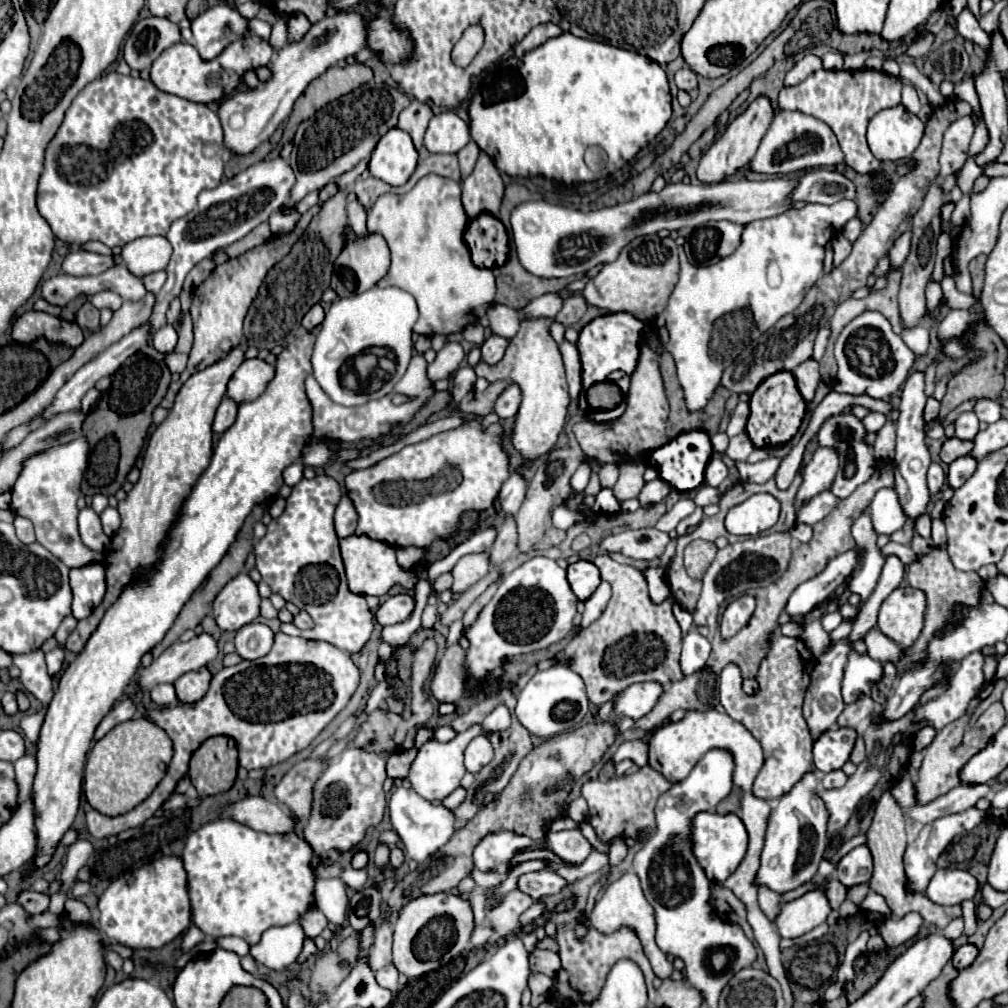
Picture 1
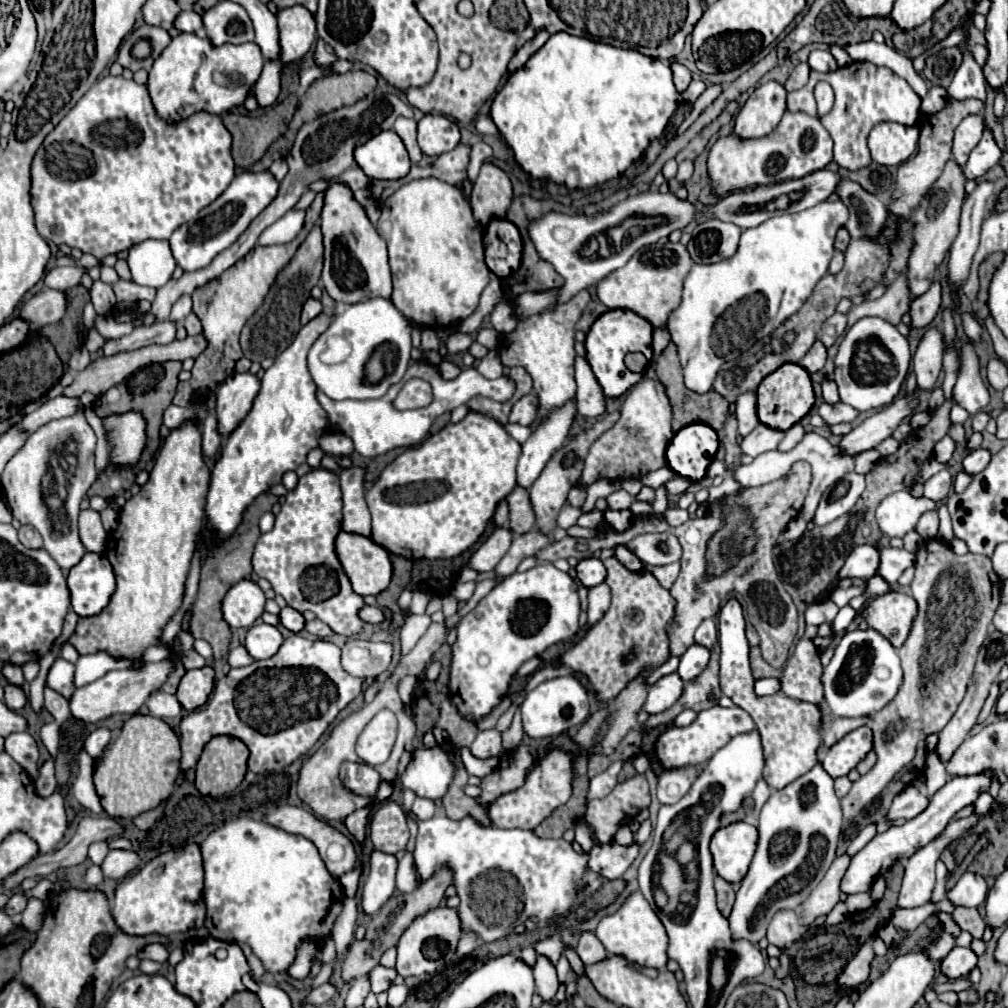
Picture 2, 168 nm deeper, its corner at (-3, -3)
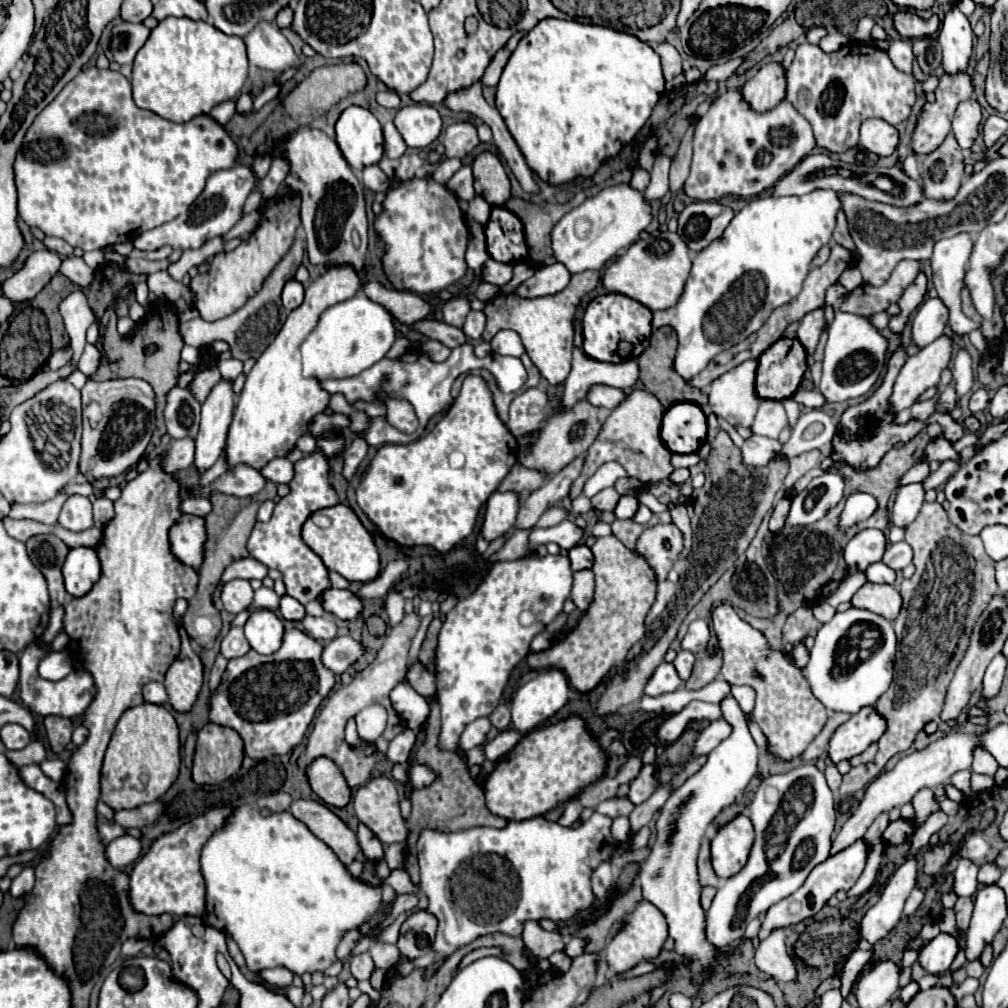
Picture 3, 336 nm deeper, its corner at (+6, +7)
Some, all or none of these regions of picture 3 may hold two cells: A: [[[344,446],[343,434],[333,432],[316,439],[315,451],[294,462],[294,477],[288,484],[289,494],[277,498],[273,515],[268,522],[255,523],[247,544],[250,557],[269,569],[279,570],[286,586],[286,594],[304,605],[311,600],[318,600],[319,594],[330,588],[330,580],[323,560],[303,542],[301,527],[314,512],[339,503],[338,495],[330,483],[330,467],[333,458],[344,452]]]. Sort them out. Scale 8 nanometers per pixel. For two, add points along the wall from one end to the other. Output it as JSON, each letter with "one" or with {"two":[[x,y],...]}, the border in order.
{"A":"one"}

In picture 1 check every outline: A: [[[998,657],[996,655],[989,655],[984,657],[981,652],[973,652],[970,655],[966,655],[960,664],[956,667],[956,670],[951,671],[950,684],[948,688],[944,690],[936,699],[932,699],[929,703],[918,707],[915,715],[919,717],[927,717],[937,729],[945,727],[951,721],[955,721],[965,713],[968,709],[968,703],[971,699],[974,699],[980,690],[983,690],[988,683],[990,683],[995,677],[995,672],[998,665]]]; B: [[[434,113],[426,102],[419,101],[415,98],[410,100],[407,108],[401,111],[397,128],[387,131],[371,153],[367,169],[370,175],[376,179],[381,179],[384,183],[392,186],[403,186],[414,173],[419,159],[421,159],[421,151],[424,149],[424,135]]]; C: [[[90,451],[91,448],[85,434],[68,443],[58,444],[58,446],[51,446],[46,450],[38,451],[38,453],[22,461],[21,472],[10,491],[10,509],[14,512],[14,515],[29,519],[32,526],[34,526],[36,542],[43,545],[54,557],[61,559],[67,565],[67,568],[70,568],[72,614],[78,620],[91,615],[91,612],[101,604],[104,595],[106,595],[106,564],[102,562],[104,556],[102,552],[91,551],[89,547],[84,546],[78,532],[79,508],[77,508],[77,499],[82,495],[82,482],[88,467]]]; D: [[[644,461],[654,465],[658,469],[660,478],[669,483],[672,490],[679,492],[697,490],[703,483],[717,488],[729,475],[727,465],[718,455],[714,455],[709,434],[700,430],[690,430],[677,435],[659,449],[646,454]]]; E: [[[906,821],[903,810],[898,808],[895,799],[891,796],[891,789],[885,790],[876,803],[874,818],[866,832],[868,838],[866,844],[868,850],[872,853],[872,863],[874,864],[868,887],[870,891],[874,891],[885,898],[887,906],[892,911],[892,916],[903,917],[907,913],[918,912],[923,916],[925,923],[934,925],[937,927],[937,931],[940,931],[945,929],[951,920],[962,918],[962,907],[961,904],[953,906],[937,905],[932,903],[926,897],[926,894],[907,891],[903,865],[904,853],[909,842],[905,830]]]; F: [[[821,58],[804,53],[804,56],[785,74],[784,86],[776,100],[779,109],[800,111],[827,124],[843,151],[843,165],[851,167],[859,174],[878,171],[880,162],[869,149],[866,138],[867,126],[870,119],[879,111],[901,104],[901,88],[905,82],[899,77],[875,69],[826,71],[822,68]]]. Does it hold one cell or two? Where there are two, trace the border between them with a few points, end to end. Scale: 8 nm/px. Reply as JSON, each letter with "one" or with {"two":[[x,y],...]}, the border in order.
{"A":{"two":[[984,657],[982,665],[983,681],[980,689]]},"B":{"two":[[397,128],[403,130],[410,137],[412,145],[420,153]]},"C":{"two":[[101,562],[92,561],[85,565],[70,568]]},"D":{"two":[[713,454],[707,461],[704,469],[704,482]]},"E":"one","F":{"two":[[822,68],[814,70],[794,85],[784,86]]}}

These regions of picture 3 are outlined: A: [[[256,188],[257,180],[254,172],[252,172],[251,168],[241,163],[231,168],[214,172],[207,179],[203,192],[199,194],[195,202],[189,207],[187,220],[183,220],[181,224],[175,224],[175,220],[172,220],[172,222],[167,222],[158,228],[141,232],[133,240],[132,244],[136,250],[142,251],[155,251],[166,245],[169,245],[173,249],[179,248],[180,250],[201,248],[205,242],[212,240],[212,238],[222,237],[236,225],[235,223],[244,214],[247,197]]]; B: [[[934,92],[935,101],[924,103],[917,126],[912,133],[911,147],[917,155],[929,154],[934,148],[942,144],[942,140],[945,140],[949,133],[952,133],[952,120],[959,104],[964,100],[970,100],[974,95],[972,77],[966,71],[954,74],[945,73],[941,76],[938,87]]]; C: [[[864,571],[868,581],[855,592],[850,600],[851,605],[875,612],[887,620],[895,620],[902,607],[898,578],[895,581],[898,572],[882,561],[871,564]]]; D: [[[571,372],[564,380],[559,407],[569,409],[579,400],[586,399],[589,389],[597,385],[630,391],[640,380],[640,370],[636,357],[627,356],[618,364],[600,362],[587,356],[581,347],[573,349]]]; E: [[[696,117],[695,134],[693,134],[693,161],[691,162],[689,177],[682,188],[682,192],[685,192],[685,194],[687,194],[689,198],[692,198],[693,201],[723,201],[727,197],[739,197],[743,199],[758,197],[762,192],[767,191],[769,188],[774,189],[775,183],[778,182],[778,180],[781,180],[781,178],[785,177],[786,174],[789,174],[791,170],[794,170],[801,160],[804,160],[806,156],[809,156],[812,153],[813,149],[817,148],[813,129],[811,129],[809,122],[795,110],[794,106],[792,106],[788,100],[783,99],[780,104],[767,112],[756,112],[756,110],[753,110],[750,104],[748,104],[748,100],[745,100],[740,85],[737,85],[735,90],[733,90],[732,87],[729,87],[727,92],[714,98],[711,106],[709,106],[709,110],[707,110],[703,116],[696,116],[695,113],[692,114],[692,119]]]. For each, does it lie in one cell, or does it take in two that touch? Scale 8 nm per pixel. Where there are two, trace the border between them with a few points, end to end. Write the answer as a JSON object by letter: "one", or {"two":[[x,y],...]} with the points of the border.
{"A":"one","B":"one","C":{"two":[[868,581],[882,582],[896,584]]},"D":"one","E":"one"}

